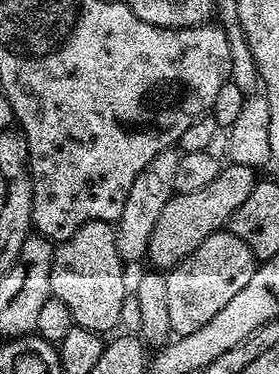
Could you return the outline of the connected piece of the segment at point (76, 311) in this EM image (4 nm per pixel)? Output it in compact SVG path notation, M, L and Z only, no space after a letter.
M89 221L55 248L50 292L54 299L68 307L73 324L106 335L119 328L120 309L128 294L122 268L124 262L117 253L115 226L108 221Z

